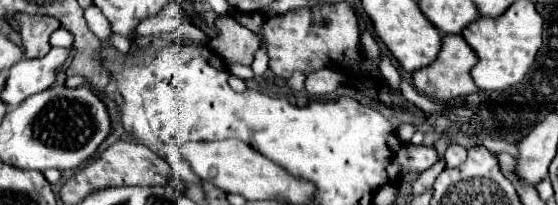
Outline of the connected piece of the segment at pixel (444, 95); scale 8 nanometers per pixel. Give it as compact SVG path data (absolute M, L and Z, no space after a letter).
M445 35L443 47L441 47L437 59L431 65L413 73L413 85L417 87L419 93L423 93L431 99L437 99L437 101L451 101L455 97L465 97L465 95L471 95L471 93L479 91L477 85L471 79L471 75L469 75L469 71L475 65L477 65L477 55L465 43L465 39L461 35Z

